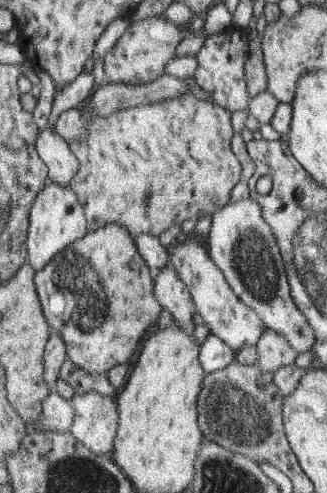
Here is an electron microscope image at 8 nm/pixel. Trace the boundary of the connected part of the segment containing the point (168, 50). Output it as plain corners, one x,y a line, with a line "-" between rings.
160,16
132,21
130,26
107,52
104,58
104,71
111,83
132,85
149,84
166,74
167,63
177,57
177,44
181,42
181,30
175,23

